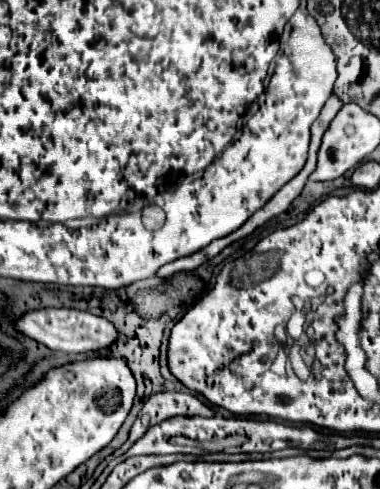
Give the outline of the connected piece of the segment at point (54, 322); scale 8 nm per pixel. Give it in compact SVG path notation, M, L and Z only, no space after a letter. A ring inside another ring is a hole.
M43 308L43 310L29 312L17 322L17 328L23 334L45 344L47 348L61 350L61 352L67 352L67 354L99 352L99 350L109 348L111 344L117 342L117 330L109 320L105 320L101 316L93 316L89 312L69 310L69 308Z

